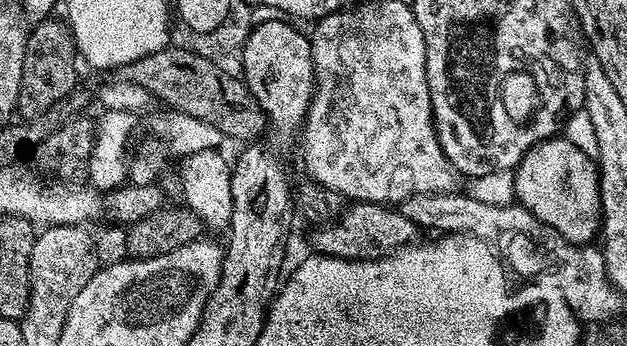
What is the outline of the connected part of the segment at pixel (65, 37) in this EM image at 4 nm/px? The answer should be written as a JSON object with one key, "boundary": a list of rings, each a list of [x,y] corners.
{"boundary":[[[54,19],[37,21],[30,28],[30,36],[26,39],[24,74],[20,78],[18,108],[22,110],[27,108],[30,116],[39,116],[50,106],[56,106],[60,98],[64,98],[79,87],[78,68],[74,65],[74,48],[76,49],[74,34],[65,19]]]}

